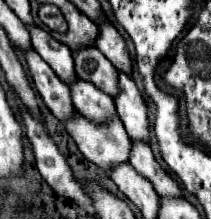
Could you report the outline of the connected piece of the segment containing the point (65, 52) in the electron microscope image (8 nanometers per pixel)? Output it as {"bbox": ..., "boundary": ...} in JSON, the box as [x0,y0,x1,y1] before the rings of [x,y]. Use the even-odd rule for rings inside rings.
{"bbox":[24,24,76,82],"boundary":[[[24,24],[24,26],[30,32],[32,48],[36,52],[40,52],[40,56],[50,64],[50,68],[56,72],[56,76],[60,76],[60,80],[64,80],[64,82],[72,82],[76,74],[74,74],[74,64],[72,64],[70,48],[60,44],[48,32],[40,30],[34,24]]]}

